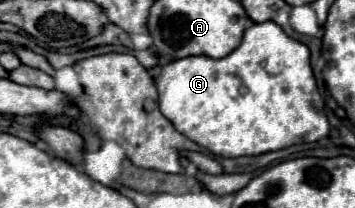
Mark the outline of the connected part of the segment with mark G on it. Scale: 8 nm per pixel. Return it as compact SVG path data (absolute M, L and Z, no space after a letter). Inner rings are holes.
M274 21L250 25L244 31L242 43L222 59L184 57L164 65L156 87L162 115L182 135L218 157L262 155L296 143L314 143L330 133L324 103L310 67L310 51L304 43L290 39Z

